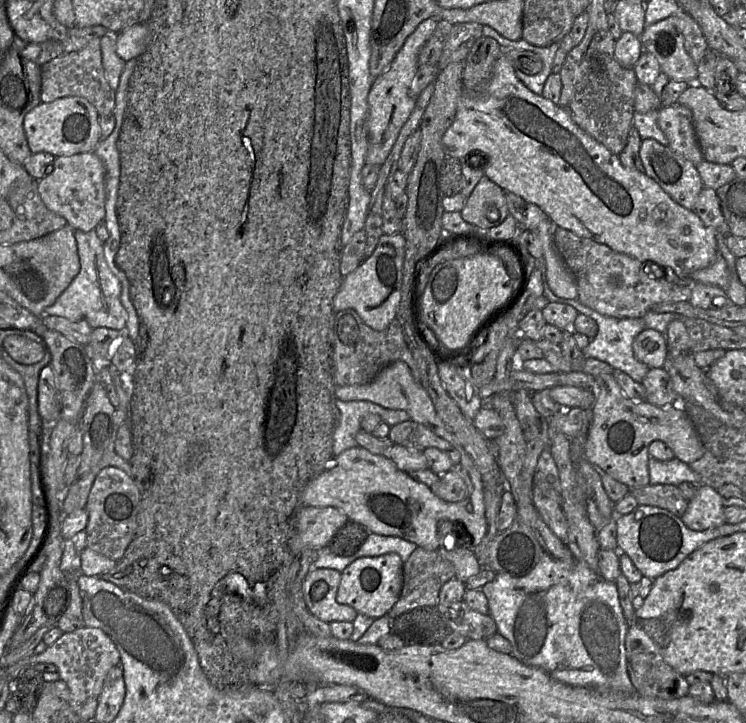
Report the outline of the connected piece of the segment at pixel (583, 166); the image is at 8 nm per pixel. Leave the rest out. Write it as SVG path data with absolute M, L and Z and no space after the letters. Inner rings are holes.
M501 54L496 60L493 68L493 75L486 91L479 96L472 96L463 92L458 100L456 114L450 127L442 137L442 146L445 156L465 160L467 155L471 155L468 164L479 167L483 170L484 176L497 184L505 192L514 193L527 202L540 207L550 218L555 227L561 227L574 234L594 240L595 242L607 245L612 250L626 254L641 262L653 262L661 267L668 267L673 270L678 278L687 278L697 270L710 266L716 259L718 253L717 231L706 226L694 211L688 210L676 203L653 179L645 172L624 167L619 156L610 152L605 146L597 142L590 135L579 128L571 119L569 114L559 105L554 104L542 95L537 95L529 90L516 76L516 70L509 59Z

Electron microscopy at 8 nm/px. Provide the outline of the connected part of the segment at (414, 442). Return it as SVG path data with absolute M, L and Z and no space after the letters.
M411 419L390 427L389 438L398 445L422 452L429 447L439 448L449 455L453 468L460 463L460 453L457 449L424 425Z

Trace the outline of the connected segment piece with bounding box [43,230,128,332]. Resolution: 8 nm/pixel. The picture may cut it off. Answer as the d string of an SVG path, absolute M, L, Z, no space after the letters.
M75 230L74 235L80 260L79 273L43 313L71 321L86 321L92 329L104 327L124 332L128 314L120 300L121 283L112 273L105 259L104 242L98 238L95 230Z

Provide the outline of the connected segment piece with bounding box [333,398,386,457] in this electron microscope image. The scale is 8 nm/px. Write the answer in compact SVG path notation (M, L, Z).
M336 398L335 404L340 412L340 419L333 434L333 455L335 457L345 450L356 447L356 434L361 430L361 420L368 414L385 414L383 408L369 401L344 402Z

